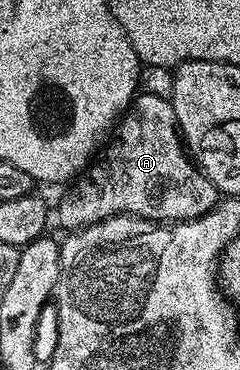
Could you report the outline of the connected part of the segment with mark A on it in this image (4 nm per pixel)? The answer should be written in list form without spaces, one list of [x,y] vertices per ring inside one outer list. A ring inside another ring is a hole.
[[[144,91],[138,92],[129,102],[128,109],[117,122],[100,156],[66,189],[69,190],[62,195],[57,209],[55,205],[55,221],[58,221],[65,231],[86,229],[89,225],[108,217],[122,215],[146,217],[148,221],[158,223],[193,221],[196,217],[211,212],[219,200],[217,189],[197,168],[183,144],[172,100],[168,96],[160,97],[157,93],[144,93]]]

